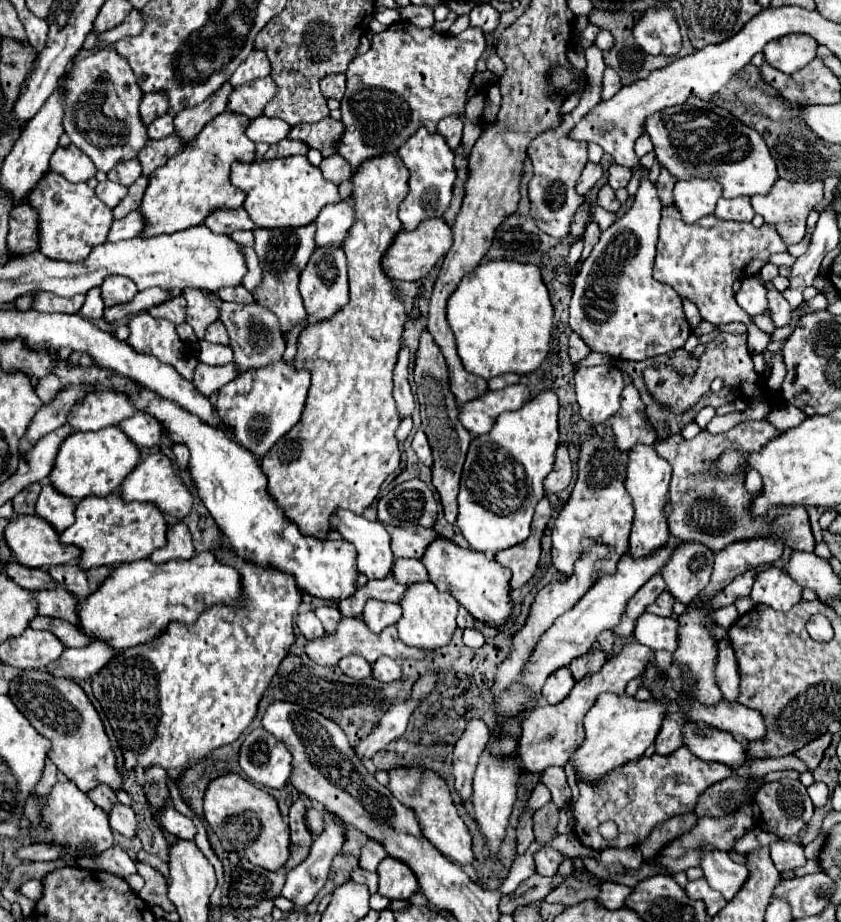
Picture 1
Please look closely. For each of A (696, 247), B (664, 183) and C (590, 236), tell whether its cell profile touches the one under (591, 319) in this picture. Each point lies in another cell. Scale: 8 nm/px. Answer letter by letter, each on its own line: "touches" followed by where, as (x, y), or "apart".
A: touches (654, 258)
B: touches (658, 196)
C: touches (594, 246)

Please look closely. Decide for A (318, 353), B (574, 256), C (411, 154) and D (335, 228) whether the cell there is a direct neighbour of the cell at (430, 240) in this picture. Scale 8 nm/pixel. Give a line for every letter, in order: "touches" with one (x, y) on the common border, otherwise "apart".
A: touches (384, 256)
B: apart
C: touches (420, 223)
D: apart

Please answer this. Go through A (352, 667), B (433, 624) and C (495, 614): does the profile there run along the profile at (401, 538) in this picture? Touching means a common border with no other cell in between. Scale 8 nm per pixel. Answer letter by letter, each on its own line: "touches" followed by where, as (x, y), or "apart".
A: apart
B: apart
C: touches (427, 545)

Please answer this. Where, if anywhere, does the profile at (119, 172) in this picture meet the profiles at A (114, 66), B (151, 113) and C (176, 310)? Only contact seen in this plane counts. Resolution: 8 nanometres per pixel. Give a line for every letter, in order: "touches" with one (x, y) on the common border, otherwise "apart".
A: touches (120, 163)
B: apart
C: apart

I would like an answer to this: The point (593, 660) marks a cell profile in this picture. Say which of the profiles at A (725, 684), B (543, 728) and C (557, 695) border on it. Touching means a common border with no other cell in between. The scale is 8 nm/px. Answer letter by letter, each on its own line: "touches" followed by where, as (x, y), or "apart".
A: apart
B: touches (592, 672)
C: touches (571, 673)

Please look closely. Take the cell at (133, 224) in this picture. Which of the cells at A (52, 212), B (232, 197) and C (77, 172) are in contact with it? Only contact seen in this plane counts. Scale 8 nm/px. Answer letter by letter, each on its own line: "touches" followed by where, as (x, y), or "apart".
A: touches (109, 229)
B: touches (143, 221)
C: apart

